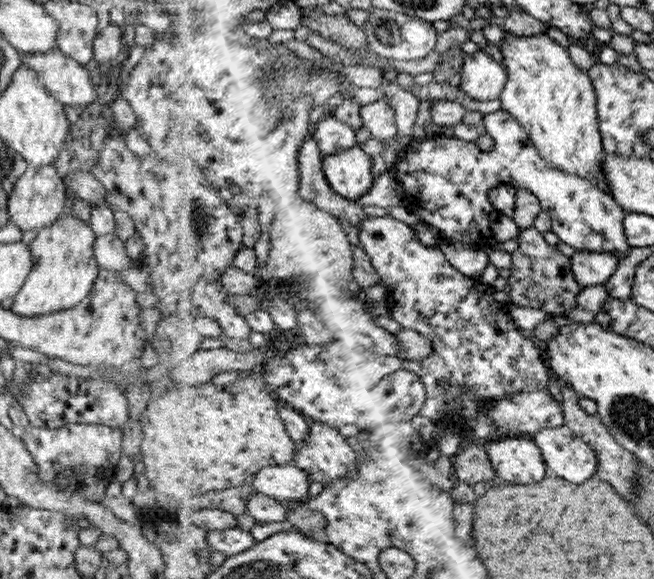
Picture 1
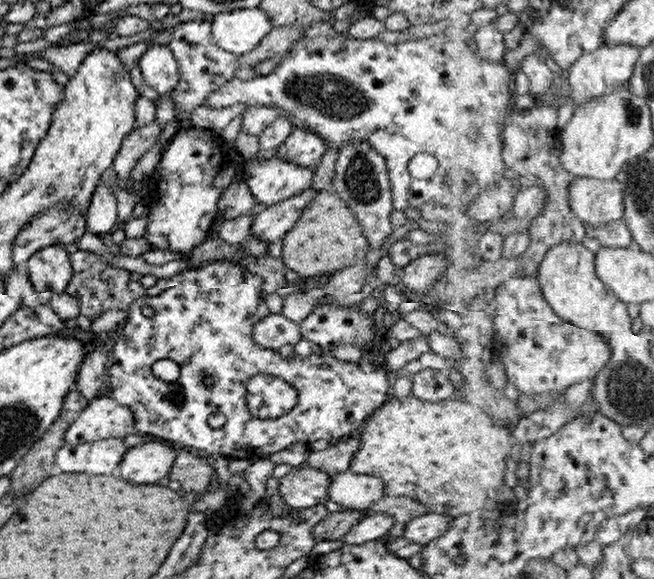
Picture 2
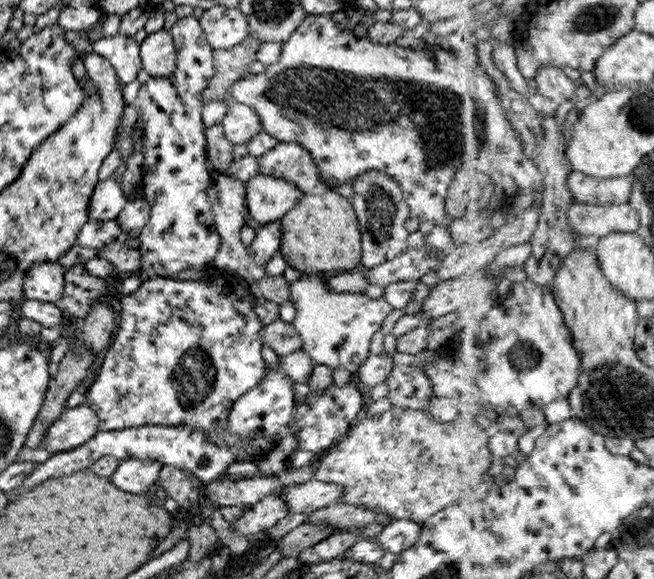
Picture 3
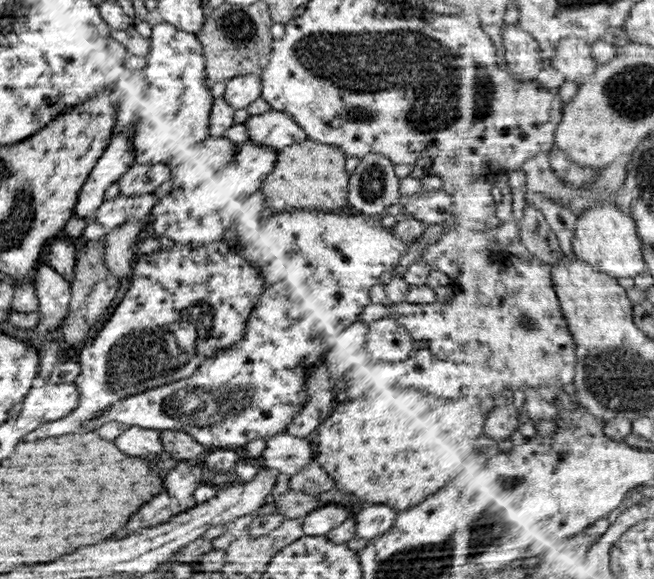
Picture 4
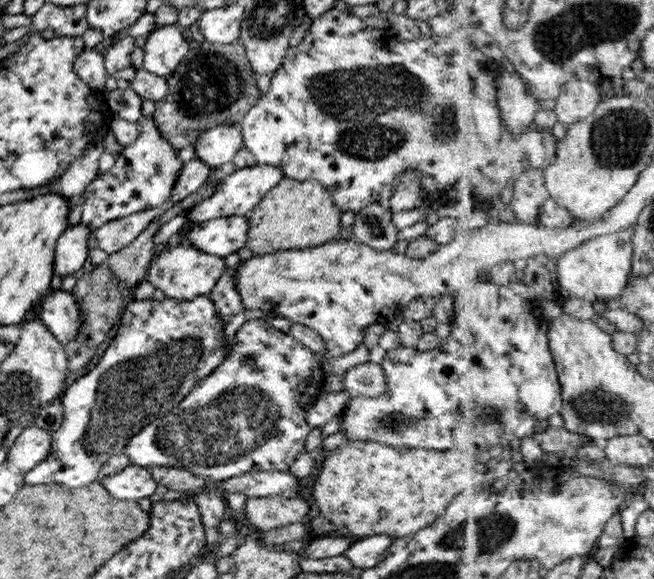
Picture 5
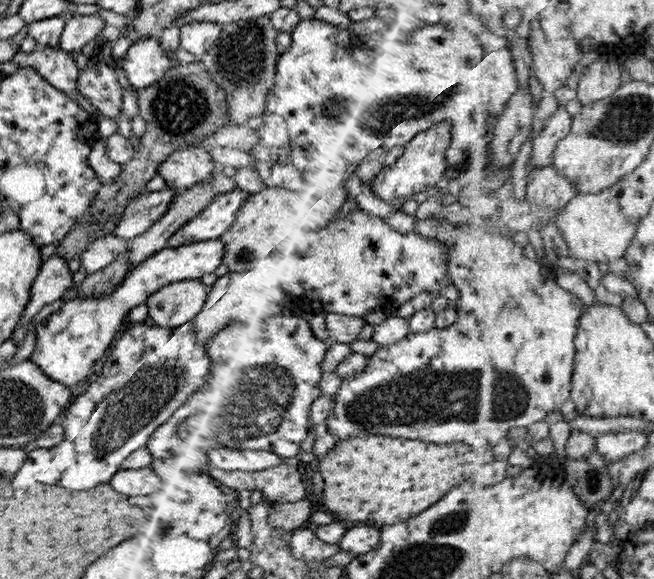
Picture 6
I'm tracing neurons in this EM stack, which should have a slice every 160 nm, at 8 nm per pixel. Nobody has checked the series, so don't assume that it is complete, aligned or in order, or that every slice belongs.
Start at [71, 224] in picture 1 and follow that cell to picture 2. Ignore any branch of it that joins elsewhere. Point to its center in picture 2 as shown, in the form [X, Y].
[633, 389]

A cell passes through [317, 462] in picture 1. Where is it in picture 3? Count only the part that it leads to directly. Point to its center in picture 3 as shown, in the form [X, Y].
[266, 513]

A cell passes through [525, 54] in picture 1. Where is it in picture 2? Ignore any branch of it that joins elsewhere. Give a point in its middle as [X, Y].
[96, 109]

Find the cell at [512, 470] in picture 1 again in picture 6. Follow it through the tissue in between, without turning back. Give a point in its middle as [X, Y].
[130, 483]

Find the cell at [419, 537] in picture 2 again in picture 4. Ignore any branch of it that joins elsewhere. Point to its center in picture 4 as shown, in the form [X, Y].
[371, 521]

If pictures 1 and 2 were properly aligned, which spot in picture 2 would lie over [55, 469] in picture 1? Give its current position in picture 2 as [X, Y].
[604, 477]

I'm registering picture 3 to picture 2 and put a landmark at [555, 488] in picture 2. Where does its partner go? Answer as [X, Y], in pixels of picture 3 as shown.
[546, 486]

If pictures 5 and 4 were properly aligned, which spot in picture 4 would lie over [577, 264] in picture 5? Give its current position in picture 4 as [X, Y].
[579, 228]

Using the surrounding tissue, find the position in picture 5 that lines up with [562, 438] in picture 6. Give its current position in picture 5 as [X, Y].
[549, 453]

